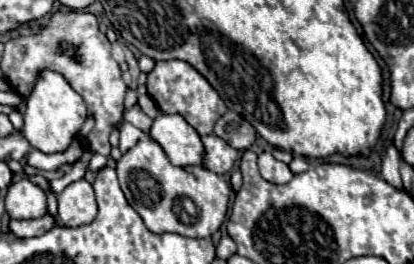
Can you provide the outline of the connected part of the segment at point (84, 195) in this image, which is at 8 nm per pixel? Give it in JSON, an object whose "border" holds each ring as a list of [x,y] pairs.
{"border":[[[76,180],[64,188],[64,192],[58,196],[58,218],[62,226],[84,226],[90,224],[98,214],[96,198],[92,184],[82,180]]]}

